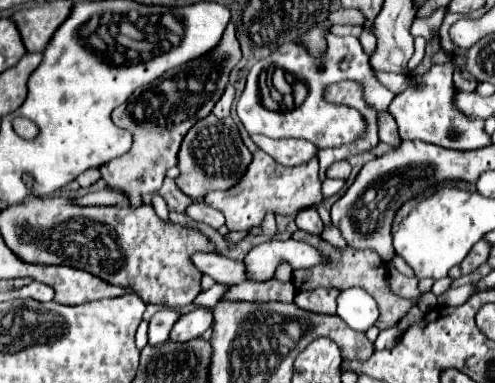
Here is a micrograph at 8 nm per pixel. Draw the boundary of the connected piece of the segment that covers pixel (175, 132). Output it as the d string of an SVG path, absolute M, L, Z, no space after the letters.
M230 24L222 36L222 42L210 54L172 68L158 80L134 90L128 102L112 112L114 124L130 130L130 134L134 134L134 142L126 154L102 166L102 180L110 190L124 192L128 206L142 206L144 194L154 194L160 190L166 170L176 166L176 154L184 134L200 118L206 118L212 112L216 100L226 88L228 74L238 64L240 56L234 24Z

